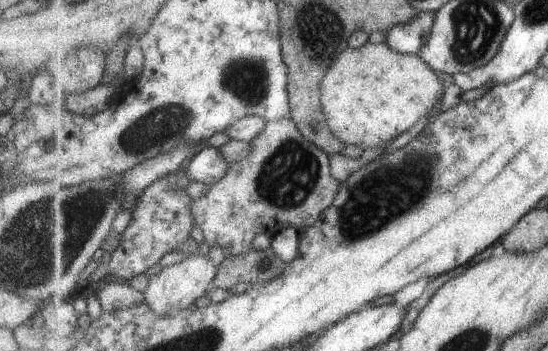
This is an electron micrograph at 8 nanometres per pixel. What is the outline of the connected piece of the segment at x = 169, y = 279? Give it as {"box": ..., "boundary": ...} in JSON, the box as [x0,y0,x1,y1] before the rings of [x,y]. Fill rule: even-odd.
{"box":[145,251,217,316],"boundary":[[[198,251],[189,255],[187,260],[177,262],[173,266],[163,268],[161,274],[152,276],[149,288],[145,290],[145,301],[153,309],[153,312],[162,316],[175,316],[176,313],[191,308],[198,298],[205,296],[211,289],[211,282],[217,276],[217,266],[209,260],[208,256],[199,254]]]}

